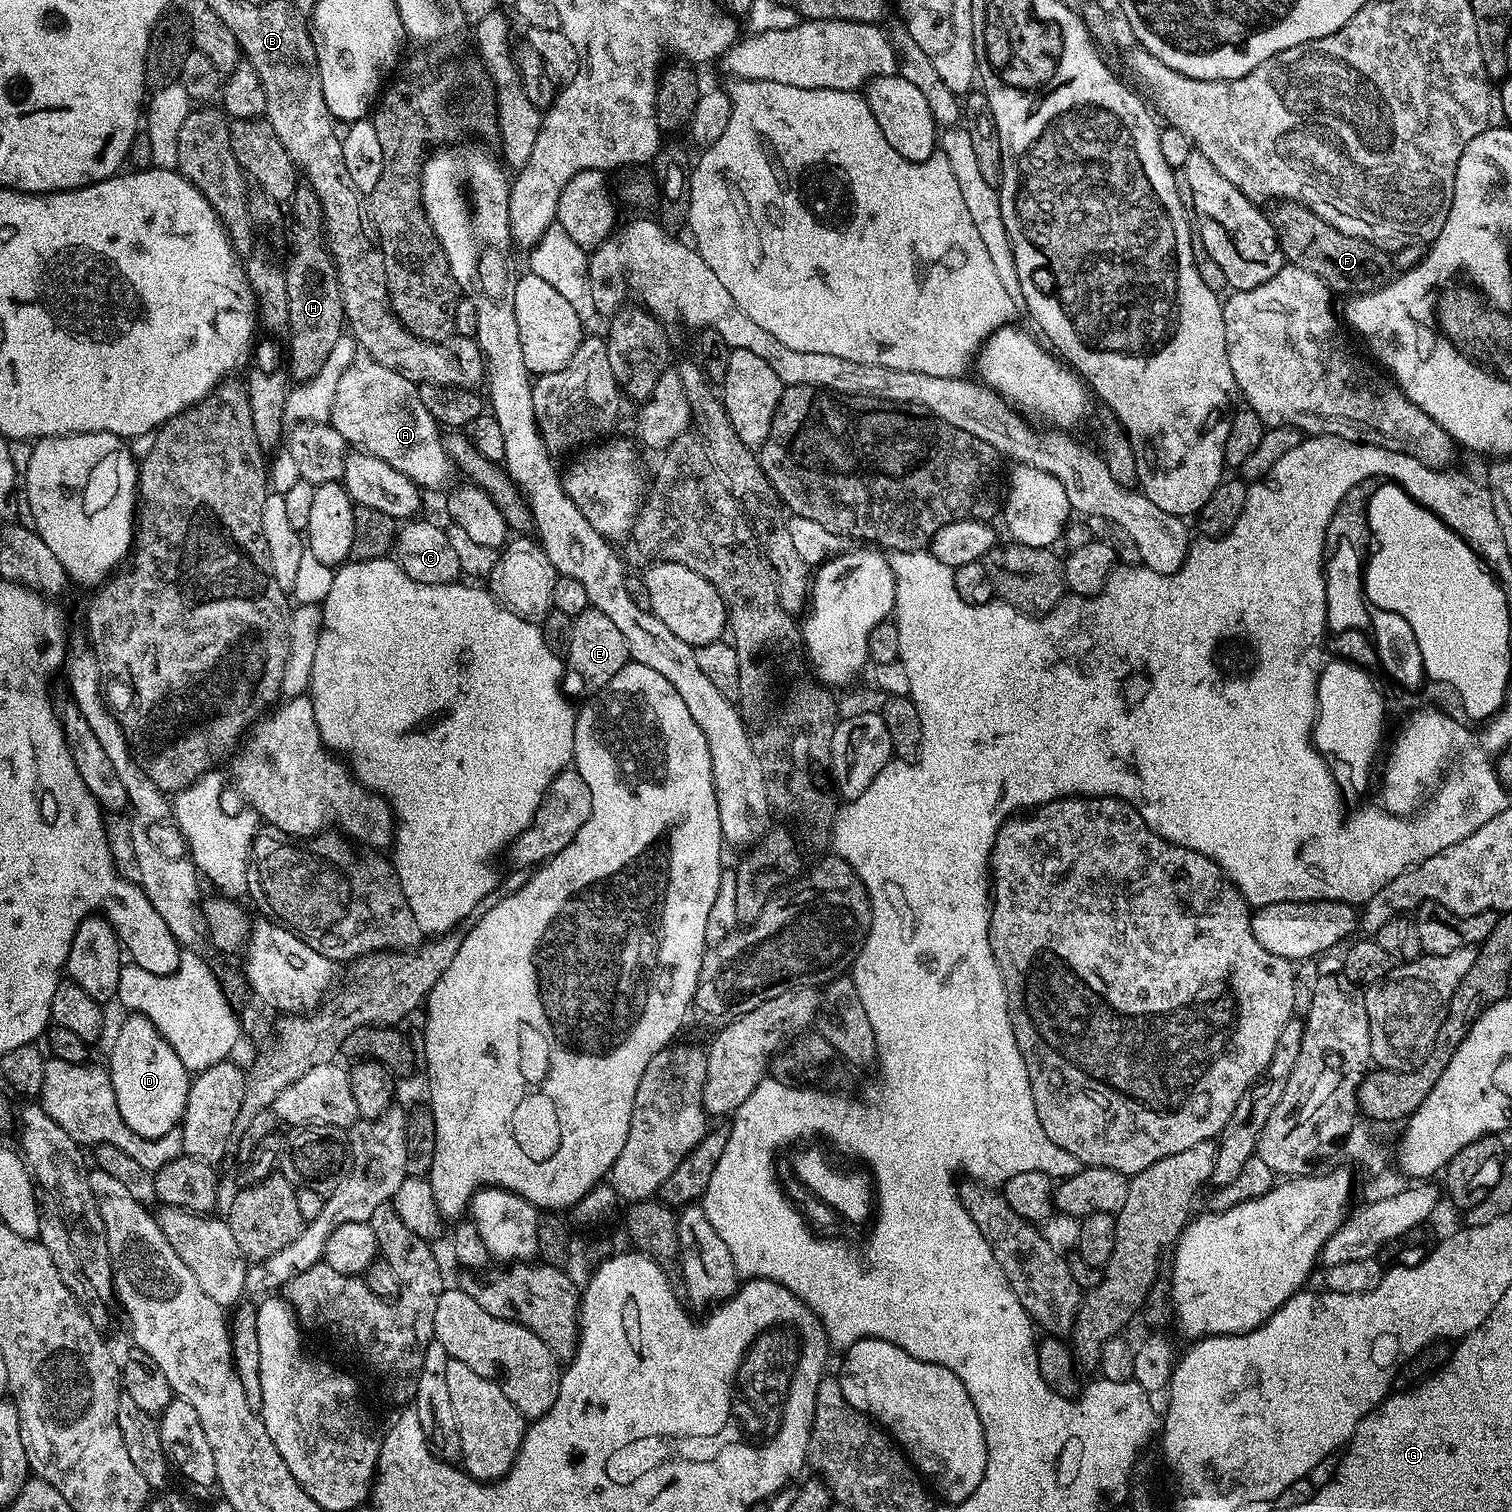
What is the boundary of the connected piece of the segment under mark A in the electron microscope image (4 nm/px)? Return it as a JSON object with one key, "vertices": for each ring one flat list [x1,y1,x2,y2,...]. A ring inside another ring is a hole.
{"vertices":[[357,358,349,366,346,374,338,381,338,390,334,393,334,406,330,422,338,434,353,449,361,452,368,452,374,458,380,458,394,470,406,474,421,489,440,488,454,473,454,465,447,448,444,447,444,436,442,435,441,425,436,423,436,419,422,406,422,398,418,385,410,378,402,378,390,366,382,366,371,358]]}

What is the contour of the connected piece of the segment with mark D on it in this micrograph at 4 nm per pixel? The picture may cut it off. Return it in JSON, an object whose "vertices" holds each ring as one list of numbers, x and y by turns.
{"vertices":[[136,1013,126,1018,112,1044,108,1073,123,1121,140,1137,153,1140,183,1121,192,1078,173,1047,147,1018]]}

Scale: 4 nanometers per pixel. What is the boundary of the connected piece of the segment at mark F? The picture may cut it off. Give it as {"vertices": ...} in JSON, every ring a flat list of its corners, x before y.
{"vertices":[[1280,202,1277,205,1276,213,1271,213,1270,219,1276,231,1276,241,1284,251,1287,263,1310,270,1310,274,1325,281,1328,287,1337,293,1372,292,1388,283,1390,256,1385,249,1362,238,1342,234,1342,230,1330,226,1330,222,1318,218,1318,214,1314,214,1302,204]]}

